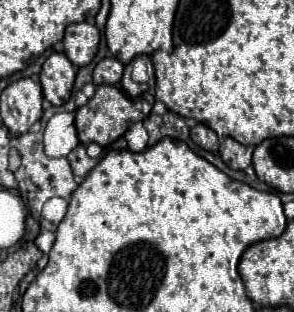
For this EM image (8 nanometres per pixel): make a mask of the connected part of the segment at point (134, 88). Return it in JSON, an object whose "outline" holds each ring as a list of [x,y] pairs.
{"outline":[[[125,65],[125,73],[123,73],[123,79],[121,79],[121,87],[123,87],[123,91],[129,95],[129,97],[139,97],[141,93],[145,93],[147,89],[149,89],[149,85],[147,83],[135,83],[133,79],[131,79],[131,65]]]}

